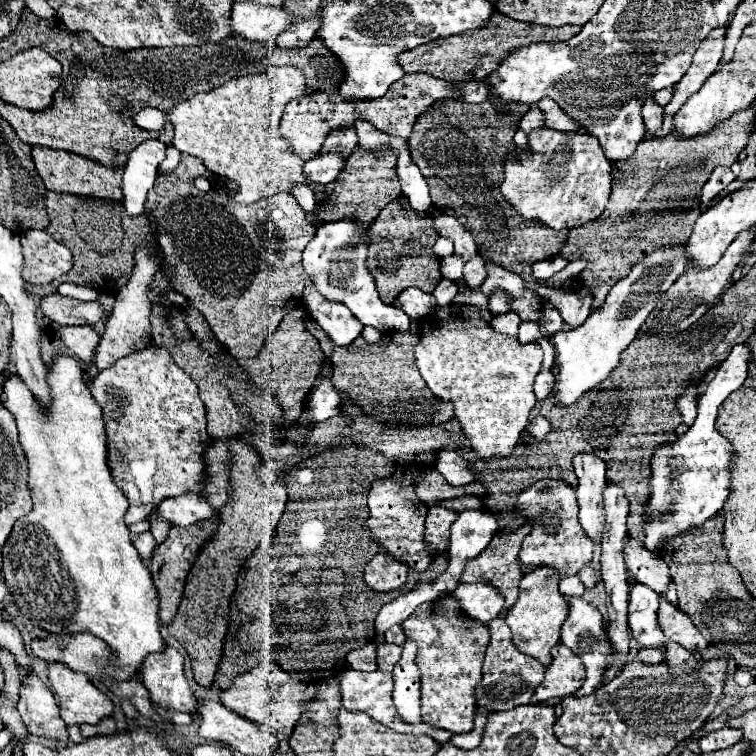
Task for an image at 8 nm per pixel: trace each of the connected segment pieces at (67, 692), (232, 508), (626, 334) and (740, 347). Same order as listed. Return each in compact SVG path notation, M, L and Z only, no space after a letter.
M50 664L48 678L58 698L60 716L68 726L98 724L110 716L114 706L104 692L100 692L82 674L70 670L66 664Z
M230 438L228 440L228 452L230 452L230 486L232 492L226 500L226 504L220 508L220 524L218 532L212 542L208 542L202 552L198 554L188 580L186 580L186 590L184 598L180 602L178 614L168 624L168 632L184 646L184 650L190 656L192 662L192 672L194 680L210 688L214 674L220 664L222 656L222 646L224 646L224 636L228 632L228 616L230 616L230 596L236 588L236 576L240 572L240 566L244 564L246 556L254 552L266 538L272 540L276 534L276 526L280 516L284 514L286 506L286 488L278 480L272 486L264 486L258 476L256 468L260 466L260 456L240 438Z
M684 244L670 250L656 250L636 262L630 274L608 292L604 304L594 310L588 320L572 328L568 332L558 332L552 338L552 344L558 352L558 368L556 382L552 386L552 394L556 394L560 404L576 402L584 392L604 382L608 374L620 362L620 352L636 338L640 326L648 318L648 314L658 304L660 296L690 268L690 256L684 250Z
M736 344L730 356L718 366L714 378L700 396L698 416L694 426L678 438L678 442L662 444L652 458L652 496L648 502L648 522L646 522L646 548L658 550L668 538L686 532L690 526L700 526L714 514L718 514L730 496L730 468L734 446L714 428L720 404L738 390L748 376L750 348L746 344Z

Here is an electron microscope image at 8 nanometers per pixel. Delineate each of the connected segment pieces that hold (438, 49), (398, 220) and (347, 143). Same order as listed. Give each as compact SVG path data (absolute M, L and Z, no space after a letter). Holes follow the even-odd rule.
M494 12L484 28L474 28L474 30L468 30L466 34L456 34L456 36L448 36L448 38L440 38L440 40L432 40L428 44L422 44L420 48L414 48L412 52L404 52L404 56L400 56L400 64L402 64L406 74L426 72L432 76L440 76L442 80L456 80L456 82L476 80L476 82L482 82L486 78L486 74L494 72L494 68L498 68L500 60L508 52L512 52L512 48L526 46L532 42L570 40L574 34L580 32L580 28L582 26L574 26L574 24L566 24L560 28L526 24L526 22L512 20L500 12Z
M404 198L404 210L400 206L400 200L394 200L394 202L398 206L394 210L394 214L386 214L386 218L380 216L372 224L370 232L372 232L374 240L368 246L368 268L372 268L372 274L376 276L376 286L378 286L380 298L386 304L392 304L398 298L398 294L410 286L420 288L430 294L442 280L440 258L434 254L434 242L438 238L438 232L434 230L432 218L424 212L410 208L406 198ZM402 228L410 228L408 238L400 238ZM396 232L398 232L398 236L394 236ZM380 236L388 236L388 240L380 242Z
M344 128L344 130L334 130L328 140L324 142L324 148L320 150L322 154L330 154L330 152L338 152L344 158L348 158L352 154L352 150L358 146L358 136L354 128Z

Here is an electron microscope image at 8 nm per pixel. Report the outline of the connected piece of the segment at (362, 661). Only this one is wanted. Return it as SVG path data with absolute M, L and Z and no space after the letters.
M364 644L362 648L352 650L346 656L346 662L352 670L360 670L360 672L374 672L376 666L376 644Z

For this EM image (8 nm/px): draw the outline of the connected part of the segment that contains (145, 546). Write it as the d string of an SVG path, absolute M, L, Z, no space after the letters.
M150 530L142 532L134 542L134 545L144 560L150 560L150 552L154 550L154 536L152 532Z

